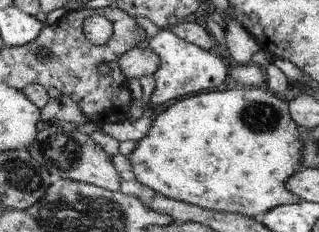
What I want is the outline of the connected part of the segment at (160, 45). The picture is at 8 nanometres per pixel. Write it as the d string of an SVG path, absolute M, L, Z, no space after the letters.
M160 29L158 34L150 41L149 47L160 56L159 68L154 75L156 87L151 94L150 105L157 110L162 103L180 99L192 93L218 89L230 72L230 62L224 54L217 51L203 50L196 44L180 39L170 29Z

